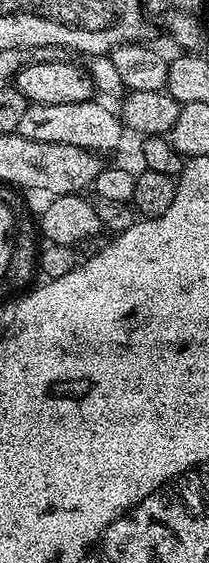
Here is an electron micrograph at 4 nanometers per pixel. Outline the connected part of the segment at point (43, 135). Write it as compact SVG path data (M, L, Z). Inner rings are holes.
M98 100L78 101L77 103L53 103L52 105L28 104L25 115L21 118L18 133L25 139L34 141L48 141L49 143L69 143L73 147L90 149L92 151L104 151L103 149L115 149L123 141L125 126L118 116L115 117L103 105L98 105Z

